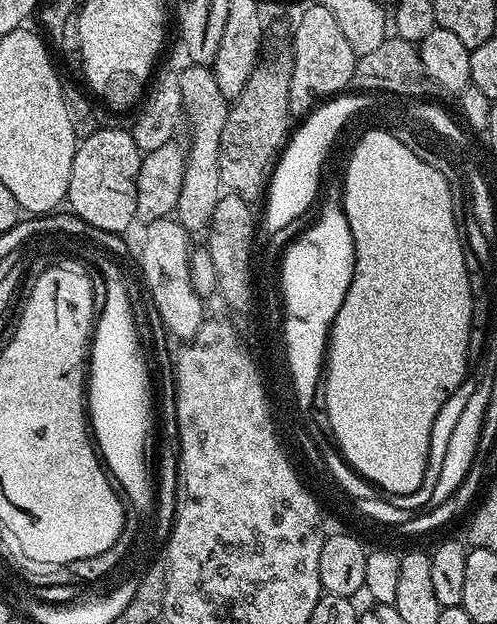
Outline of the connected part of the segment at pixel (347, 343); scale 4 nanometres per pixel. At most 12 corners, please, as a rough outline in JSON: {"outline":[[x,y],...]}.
{"outline":[[387,137],[351,149],[331,438],[414,493],[468,371],[454,192]]}

